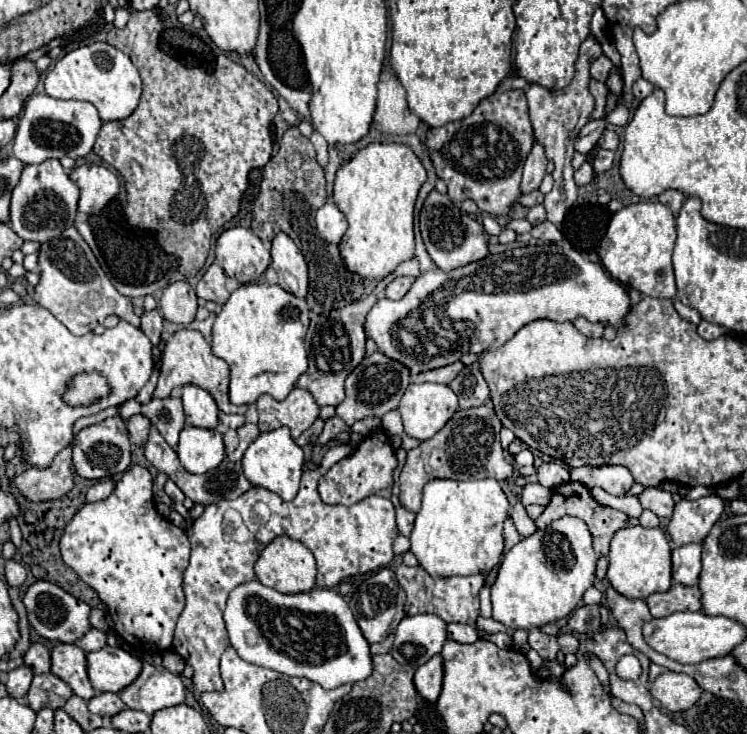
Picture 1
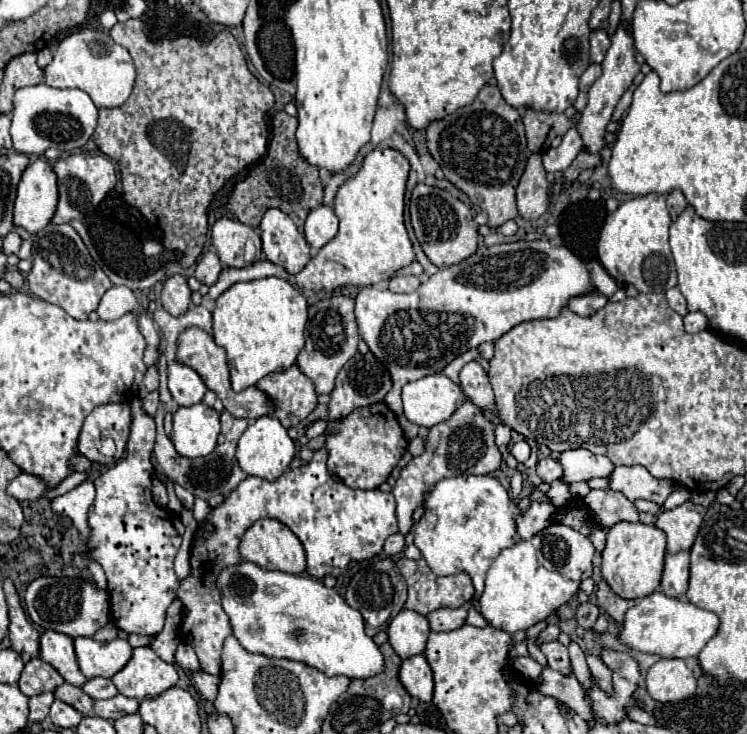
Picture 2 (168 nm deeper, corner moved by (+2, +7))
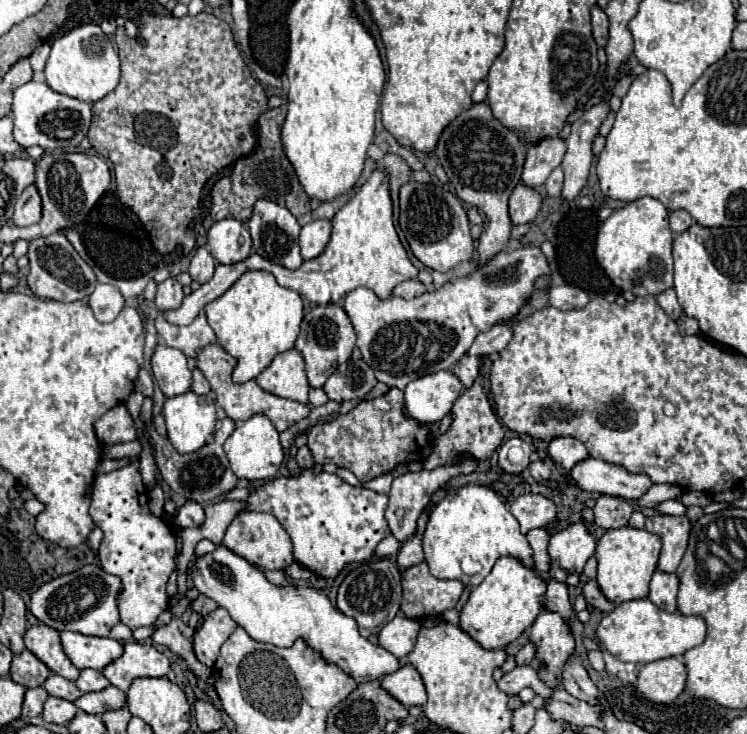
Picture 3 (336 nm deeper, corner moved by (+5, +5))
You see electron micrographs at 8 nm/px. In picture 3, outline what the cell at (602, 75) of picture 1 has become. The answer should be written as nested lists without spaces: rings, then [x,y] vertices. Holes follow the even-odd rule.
[[[598,5],[592,7],[592,35],[594,35],[598,47],[606,47],[606,43],[608,43],[608,17]]]

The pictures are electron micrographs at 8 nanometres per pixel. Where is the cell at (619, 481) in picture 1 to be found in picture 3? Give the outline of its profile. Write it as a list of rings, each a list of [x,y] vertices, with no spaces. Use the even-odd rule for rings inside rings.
[[[558,437],[548,443],[548,449],[550,449],[552,459],[558,465],[562,465],[566,471],[572,471],[572,467],[576,467],[576,463],[590,457],[584,443],[580,443],[578,439],[572,439],[572,437]]]

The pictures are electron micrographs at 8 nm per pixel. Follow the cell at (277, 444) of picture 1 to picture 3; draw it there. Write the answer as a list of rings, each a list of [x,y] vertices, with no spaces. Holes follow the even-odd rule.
[[[254,415],[252,419],[238,425],[236,431],[224,443],[224,451],[228,455],[234,475],[240,479],[248,479],[248,481],[270,479],[272,475],[276,475],[276,471],[280,469],[282,459],[284,459],[284,449],[280,445],[278,431],[266,415]]]

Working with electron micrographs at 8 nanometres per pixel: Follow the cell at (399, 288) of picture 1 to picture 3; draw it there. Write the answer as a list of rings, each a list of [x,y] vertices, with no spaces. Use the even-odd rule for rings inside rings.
[[[408,279],[408,281],[402,281],[400,285],[396,285],[392,293],[398,297],[404,297],[404,299],[414,299],[414,297],[422,295],[424,291],[426,291],[426,287],[418,279]]]

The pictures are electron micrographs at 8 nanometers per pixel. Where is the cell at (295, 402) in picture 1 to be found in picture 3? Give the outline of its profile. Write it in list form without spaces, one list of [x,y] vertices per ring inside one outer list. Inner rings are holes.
[[[296,349],[284,351],[256,377],[256,383],[278,397],[308,405],[310,383],[304,373],[304,359]]]

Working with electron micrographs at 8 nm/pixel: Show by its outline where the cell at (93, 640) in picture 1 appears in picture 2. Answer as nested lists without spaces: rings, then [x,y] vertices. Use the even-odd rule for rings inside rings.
[[[107,623],[103,629],[99,629],[99,633],[93,635],[93,639],[95,641],[113,641],[113,639],[117,639],[117,633],[119,633],[117,625],[115,623]]]

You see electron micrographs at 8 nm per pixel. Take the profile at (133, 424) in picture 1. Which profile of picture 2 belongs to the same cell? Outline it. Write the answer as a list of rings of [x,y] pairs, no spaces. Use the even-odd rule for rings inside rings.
[[[141,399],[131,403],[131,411],[133,423],[125,457],[95,479],[97,497],[89,509],[91,539],[87,541],[87,555],[105,569],[115,625],[125,633],[153,637],[163,629],[165,611],[177,597],[179,579],[173,571],[173,559],[181,547],[185,527],[173,511],[159,507],[151,497],[155,421],[143,413]]]

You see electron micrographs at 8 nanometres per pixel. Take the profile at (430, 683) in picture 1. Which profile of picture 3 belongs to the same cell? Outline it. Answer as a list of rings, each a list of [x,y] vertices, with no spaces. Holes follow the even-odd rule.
[[[402,663],[398,671],[384,675],[382,687],[404,707],[410,707],[410,705],[422,707],[426,703],[426,689],[424,689],[422,677],[410,663]]]

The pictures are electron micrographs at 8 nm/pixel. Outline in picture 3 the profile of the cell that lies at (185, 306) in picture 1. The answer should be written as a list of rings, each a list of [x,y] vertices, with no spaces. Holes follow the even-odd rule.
[[[170,277],[170,279],[166,279],[158,285],[154,303],[156,303],[158,311],[174,311],[174,309],[180,307],[182,299],[184,299],[182,285],[174,277]]]

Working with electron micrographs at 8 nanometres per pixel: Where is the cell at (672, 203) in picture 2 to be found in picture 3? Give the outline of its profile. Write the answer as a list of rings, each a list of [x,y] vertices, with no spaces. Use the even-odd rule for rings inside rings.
[[[676,209],[676,211],[670,211],[670,229],[674,233],[682,233],[686,231],[690,225],[692,225],[692,217],[688,215],[688,211],[684,209]]]

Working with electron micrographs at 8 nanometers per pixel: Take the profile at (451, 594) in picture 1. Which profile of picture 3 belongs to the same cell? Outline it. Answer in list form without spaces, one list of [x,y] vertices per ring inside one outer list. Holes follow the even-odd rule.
[[[412,565],[406,571],[402,571],[402,613],[410,619],[414,617],[426,617],[426,615],[438,615],[452,607],[456,607],[464,583],[460,581],[442,581],[430,575],[428,565]]]

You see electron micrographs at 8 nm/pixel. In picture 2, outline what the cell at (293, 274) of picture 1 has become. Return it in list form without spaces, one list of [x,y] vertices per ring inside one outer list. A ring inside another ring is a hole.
[[[267,209],[259,229],[263,253],[271,263],[285,267],[289,273],[299,273],[311,259],[311,249],[305,237],[281,209]]]

